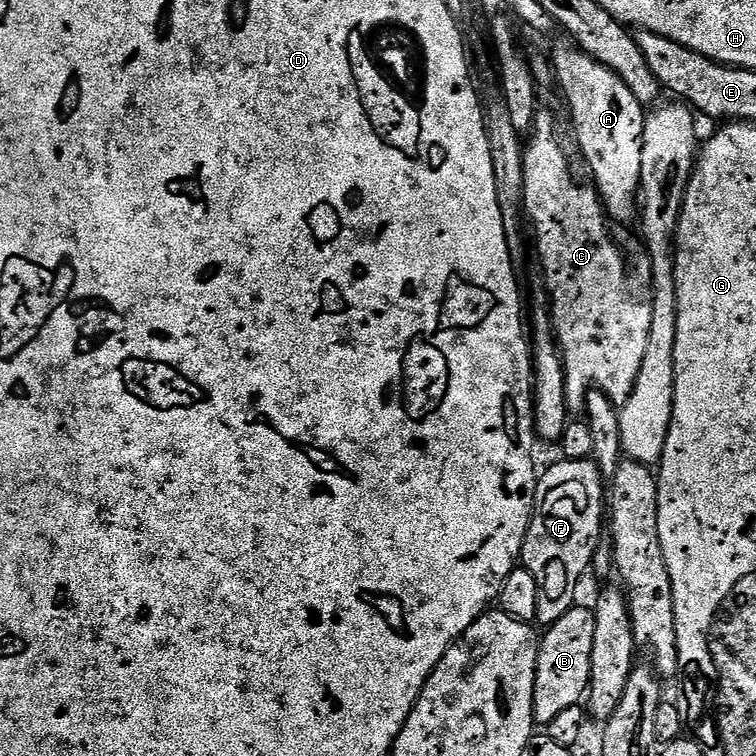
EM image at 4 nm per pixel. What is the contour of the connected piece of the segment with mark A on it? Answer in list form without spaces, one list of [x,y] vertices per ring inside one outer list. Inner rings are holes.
[[[579,47],[556,48],[550,55],[555,83],[560,83],[568,99],[576,144],[592,171],[591,183],[600,193],[604,211],[613,221],[632,220],[638,216],[638,193],[642,174],[645,105],[630,94],[630,86],[606,66],[590,58]],[[616,219],[616,220],[615,220]]]

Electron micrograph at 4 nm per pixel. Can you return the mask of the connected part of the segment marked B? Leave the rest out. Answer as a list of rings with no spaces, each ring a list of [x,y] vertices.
[[[575,606],[558,618],[553,624],[547,625],[545,634],[539,641],[540,653],[536,659],[536,681],[534,682],[534,702],[532,703],[532,715],[535,723],[546,726],[562,714],[562,710],[570,710],[570,706],[580,704],[585,699],[588,683],[590,682],[590,654],[594,650],[594,618],[595,611],[591,607],[581,608]]]

